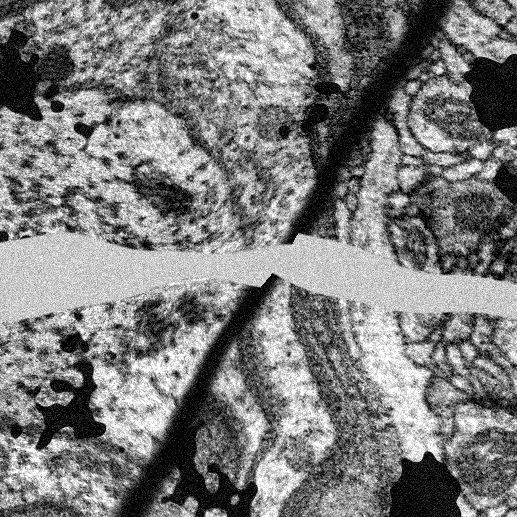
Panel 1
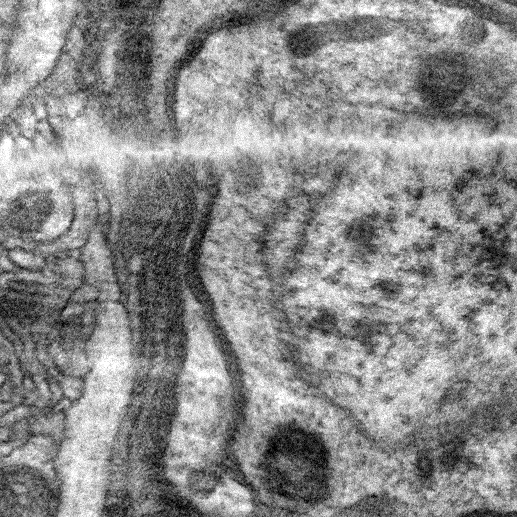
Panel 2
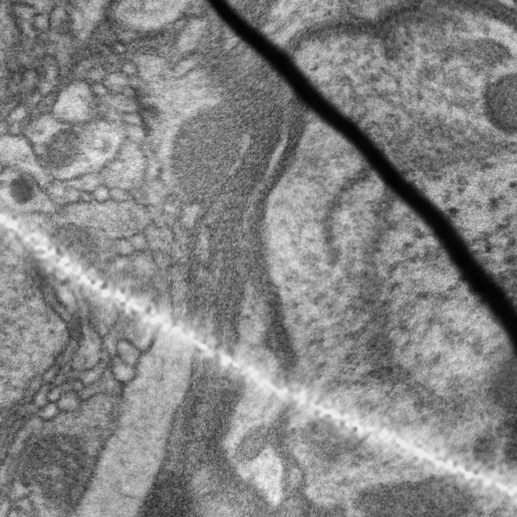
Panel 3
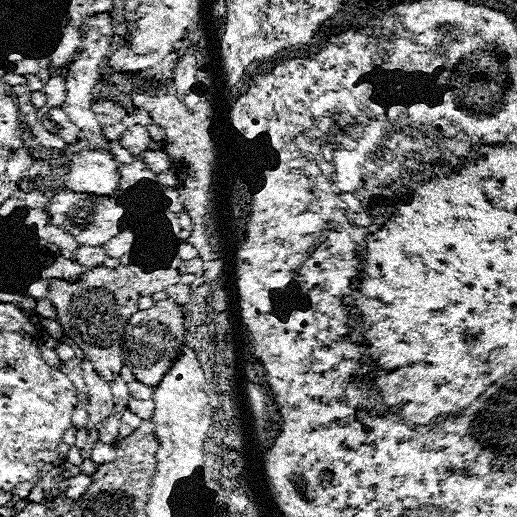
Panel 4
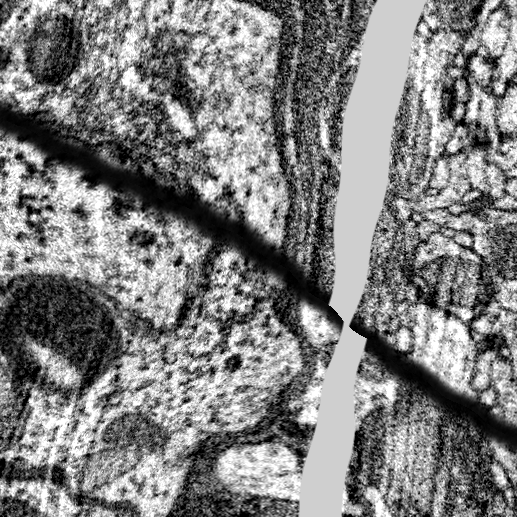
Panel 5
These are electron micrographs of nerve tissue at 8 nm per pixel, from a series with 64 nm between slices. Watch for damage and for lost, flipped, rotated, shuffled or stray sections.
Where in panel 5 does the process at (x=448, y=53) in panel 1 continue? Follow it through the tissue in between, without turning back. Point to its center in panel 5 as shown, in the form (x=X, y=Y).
(x=516, y=110)

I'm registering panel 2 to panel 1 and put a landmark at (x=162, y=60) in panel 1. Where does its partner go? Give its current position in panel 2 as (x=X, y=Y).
(x=323, y=108)

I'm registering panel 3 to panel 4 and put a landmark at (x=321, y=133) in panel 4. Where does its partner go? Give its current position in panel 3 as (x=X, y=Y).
(x=355, y=114)

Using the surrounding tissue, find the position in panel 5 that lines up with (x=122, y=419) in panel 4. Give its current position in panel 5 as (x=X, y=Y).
(x=510, y=351)

